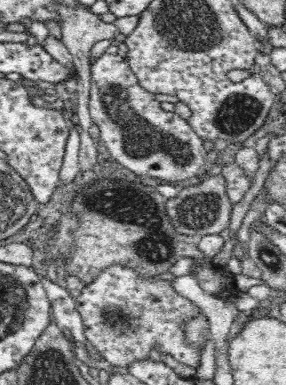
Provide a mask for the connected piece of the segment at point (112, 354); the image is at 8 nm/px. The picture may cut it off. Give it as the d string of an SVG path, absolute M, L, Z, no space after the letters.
M115 265L104 269L96 279L87 284L83 291L73 297L75 309L79 312L83 324L83 334L93 350L98 353L107 366L115 365L128 367L128 363L133 360L147 359L153 343L158 343L160 351L169 353L179 363L190 365L197 369L201 354L200 347L189 347L185 336L183 336L183 322L194 316L201 309L186 297L177 295L171 287L170 281L154 280L154 277L142 279L130 267Z

